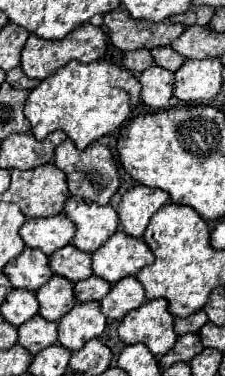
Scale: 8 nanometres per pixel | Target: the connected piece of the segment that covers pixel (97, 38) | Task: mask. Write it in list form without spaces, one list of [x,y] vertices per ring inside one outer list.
[[[84,23],[80,27],[74,29],[74,33],[68,33],[64,39],[60,41],[44,41],[36,35],[30,35],[24,49],[22,49],[22,71],[26,73],[26,77],[30,79],[46,79],[48,75],[56,73],[62,65],[66,65],[68,61],[80,61],[80,63],[92,63],[98,61],[100,57],[104,57],[106,53],[106,35],[100,27],[94,27],[90,23]]]

